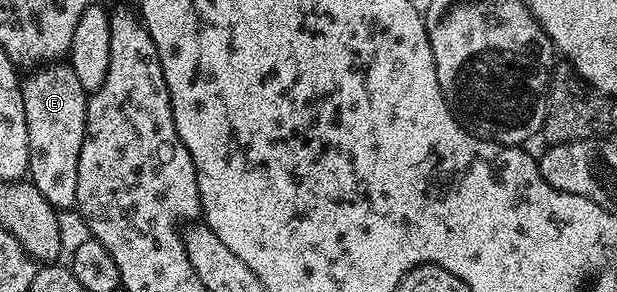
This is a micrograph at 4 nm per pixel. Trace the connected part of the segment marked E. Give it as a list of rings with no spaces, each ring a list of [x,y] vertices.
[[[56,61],[32,70],[22,80],[25,121],[29,133],[29,183],[56,209],[74,208],[77,197],[77,165],[87,132],[89,93],[66,62]]]

